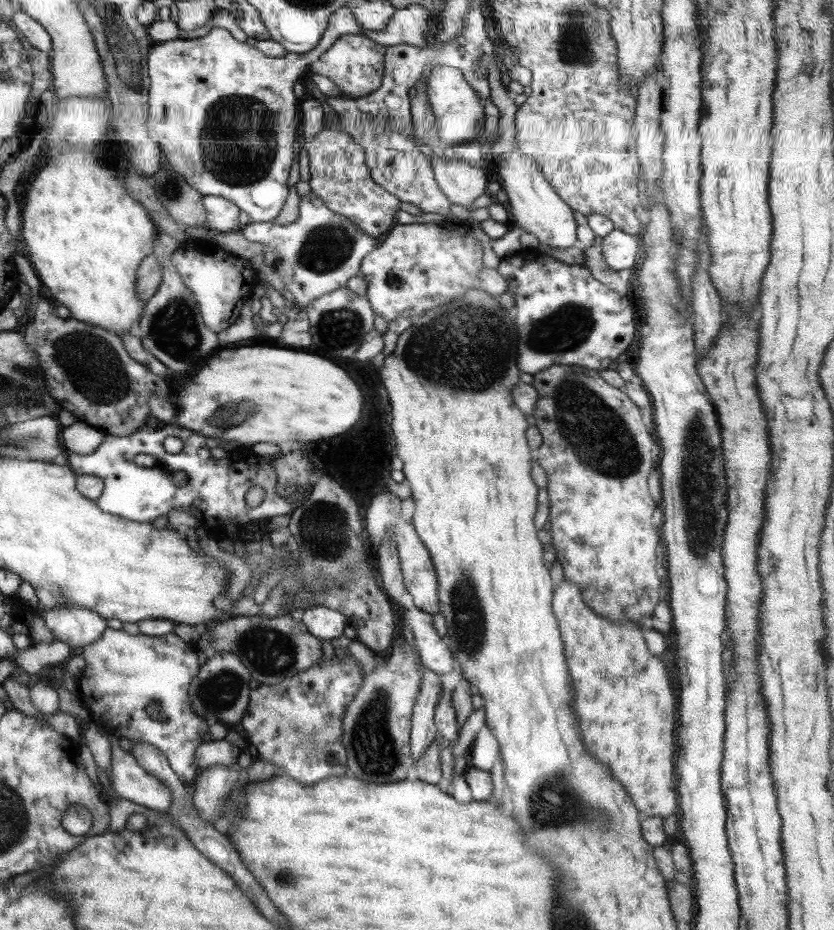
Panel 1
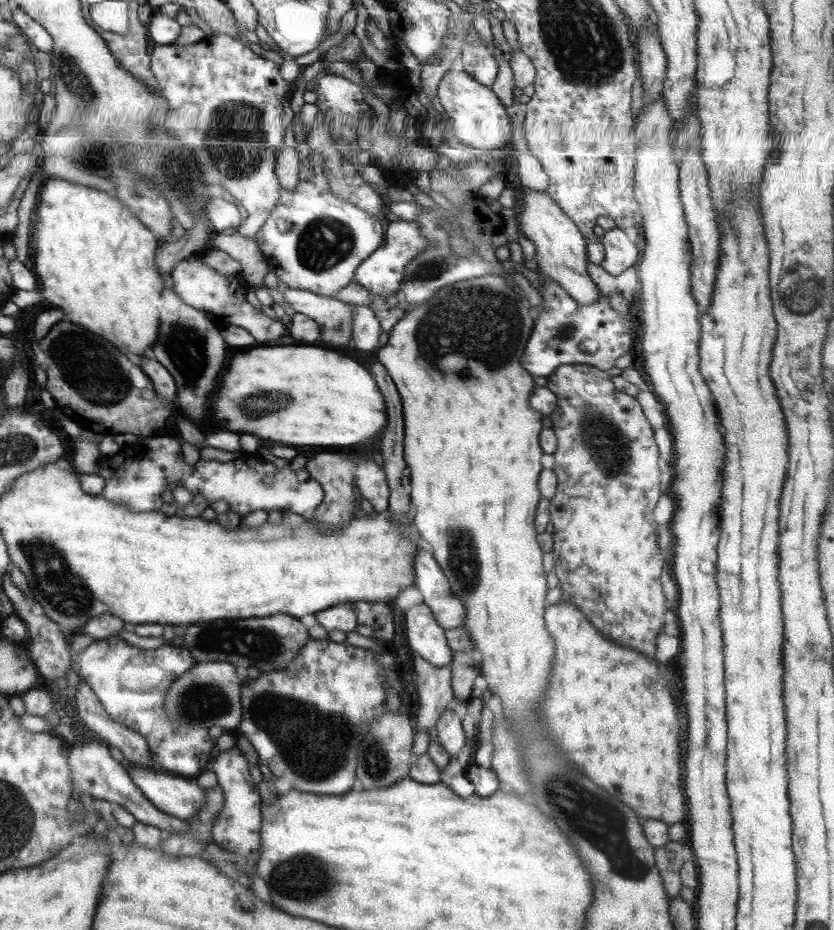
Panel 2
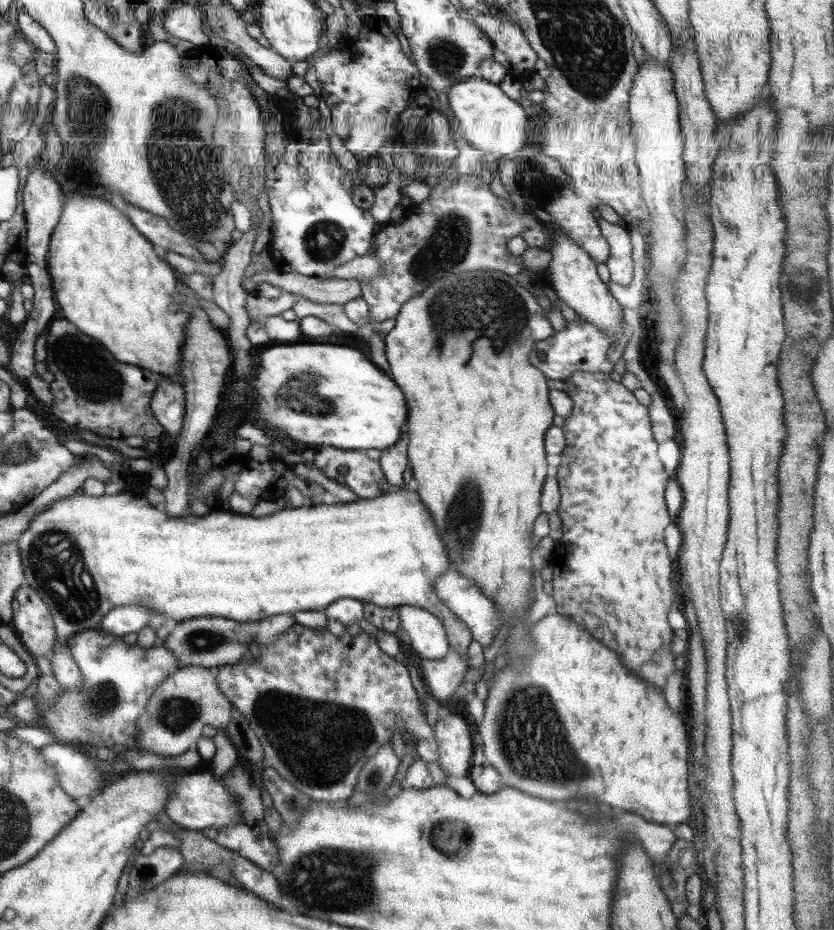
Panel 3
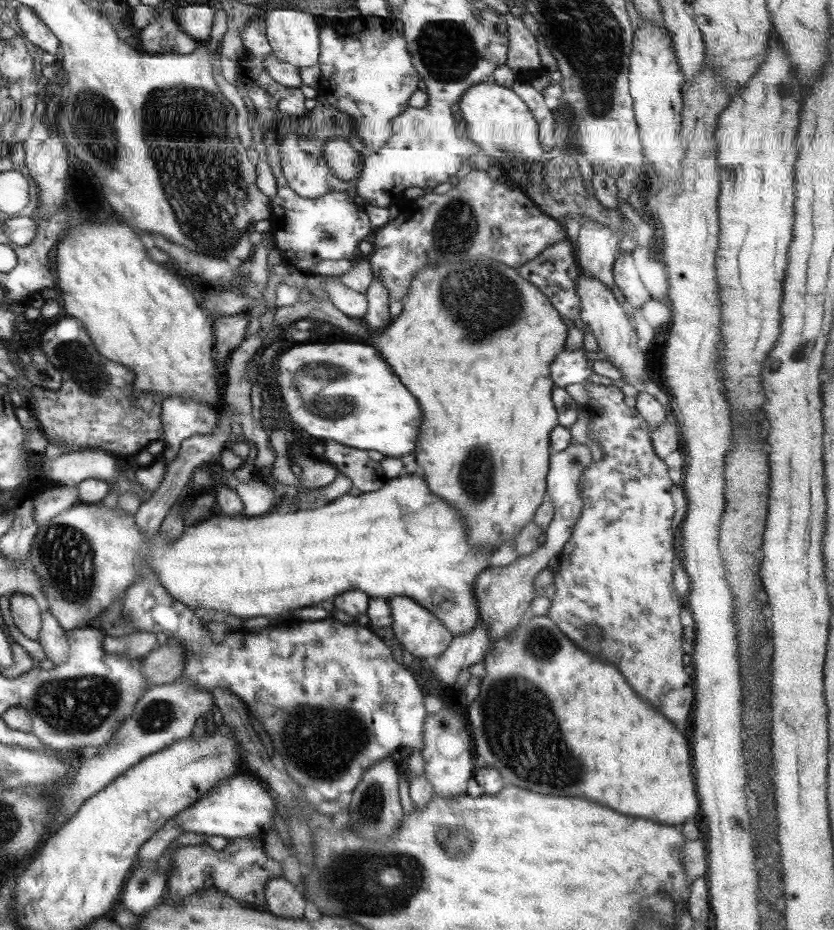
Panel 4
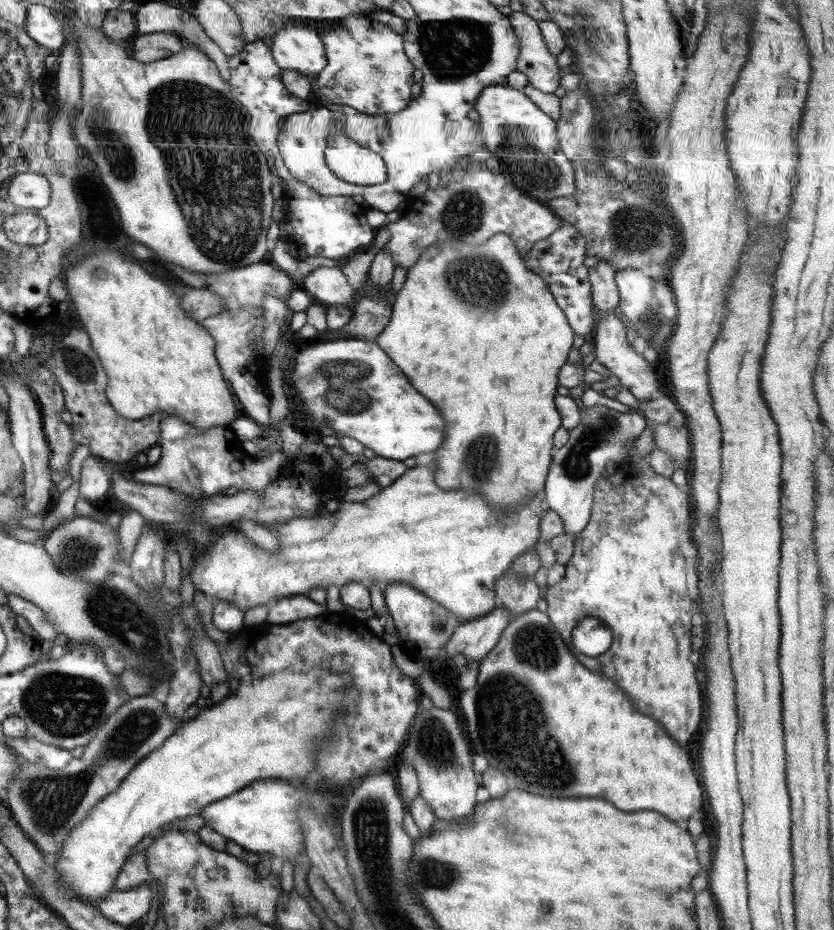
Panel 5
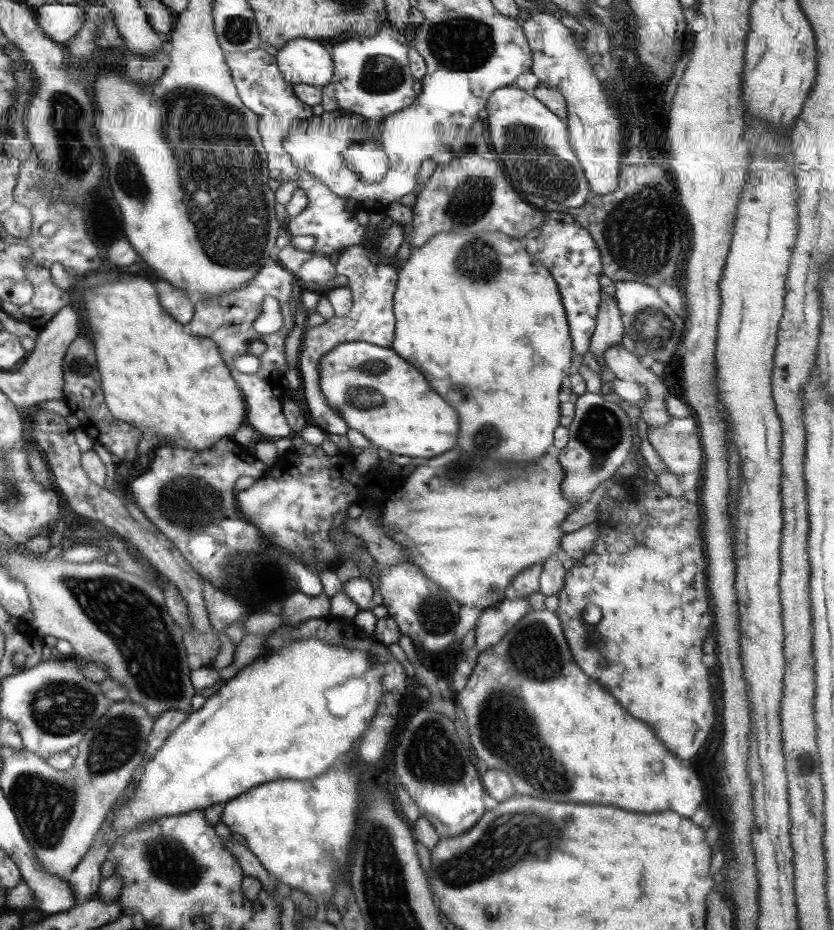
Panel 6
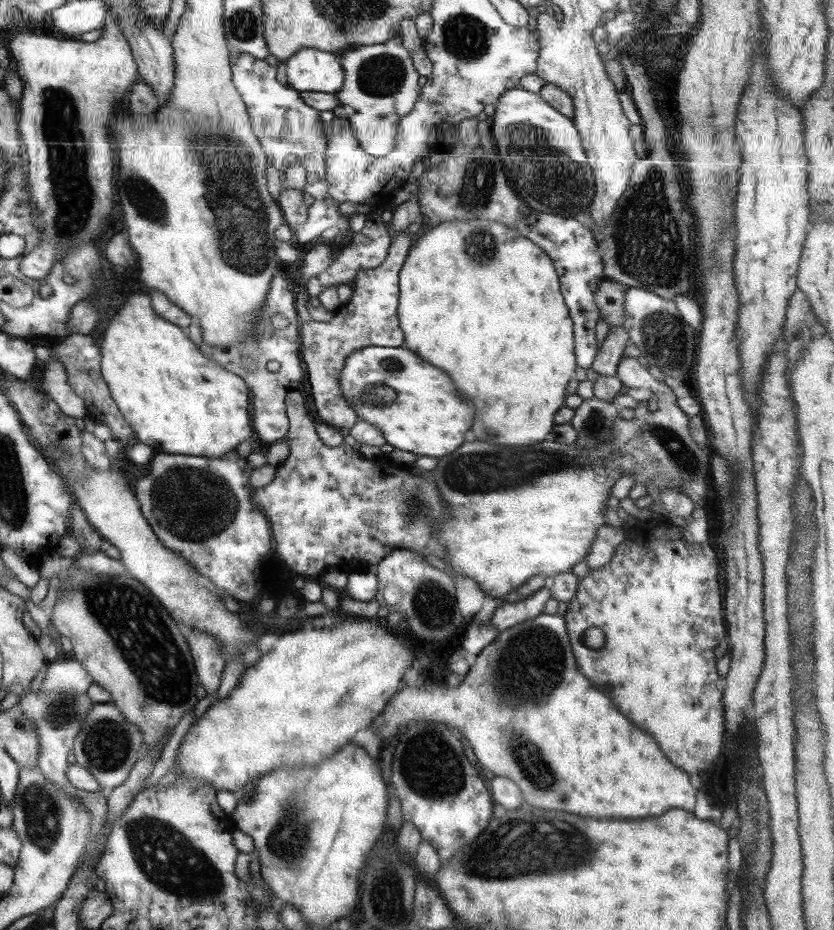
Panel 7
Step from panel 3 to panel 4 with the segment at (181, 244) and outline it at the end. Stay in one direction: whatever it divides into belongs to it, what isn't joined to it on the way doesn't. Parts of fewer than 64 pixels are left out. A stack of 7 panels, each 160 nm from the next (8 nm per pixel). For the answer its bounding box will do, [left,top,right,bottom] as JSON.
[150,234,247,292]

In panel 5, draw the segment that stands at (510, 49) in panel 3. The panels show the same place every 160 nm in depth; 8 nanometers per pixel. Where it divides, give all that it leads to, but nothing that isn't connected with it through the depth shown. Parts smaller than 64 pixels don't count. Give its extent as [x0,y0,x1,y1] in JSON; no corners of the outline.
[507,11,560,94]

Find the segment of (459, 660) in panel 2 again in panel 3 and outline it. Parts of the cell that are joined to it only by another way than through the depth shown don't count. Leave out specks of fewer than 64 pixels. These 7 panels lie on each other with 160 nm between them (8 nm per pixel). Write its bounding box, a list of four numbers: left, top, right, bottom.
[16,485,472,657]

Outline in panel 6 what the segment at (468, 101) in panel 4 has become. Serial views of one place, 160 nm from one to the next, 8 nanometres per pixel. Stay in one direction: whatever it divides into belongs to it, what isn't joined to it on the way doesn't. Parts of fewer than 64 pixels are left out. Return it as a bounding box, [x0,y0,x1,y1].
[485,86,591,212]

